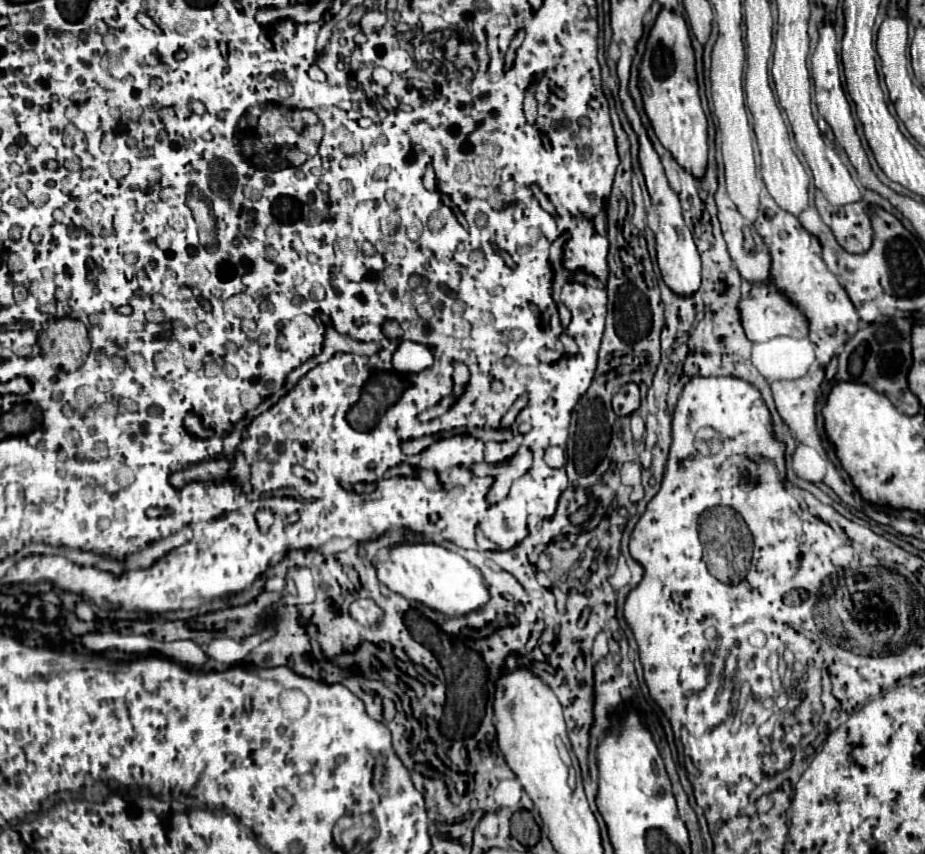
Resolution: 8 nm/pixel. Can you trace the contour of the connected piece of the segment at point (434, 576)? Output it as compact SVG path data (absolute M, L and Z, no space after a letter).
M432 542L400 544L388 548L388 560L376 564L376 574L378 580L396 594L418 600L446 616L464 616L484 606L490 598L478 568L468 564L462 556Z

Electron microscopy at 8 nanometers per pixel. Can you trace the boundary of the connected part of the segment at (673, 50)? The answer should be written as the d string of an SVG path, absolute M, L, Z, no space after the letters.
M662 10L650 30L646 42L646 54L640 68L640 92L644 110L652 122L652 128L674 160L692 176L700 178L706 172L708 142L706 142L706 114L698 96L694 50L690 44L688 26L682 16Z

